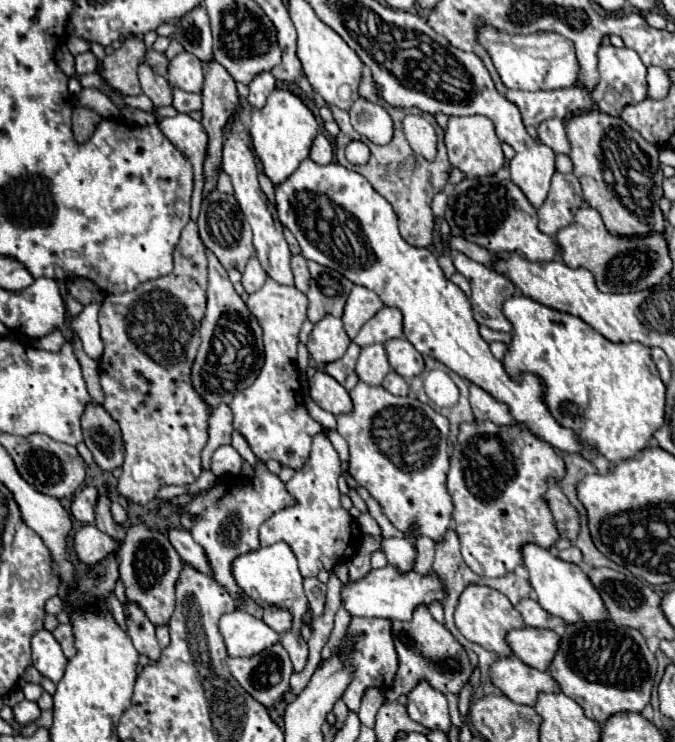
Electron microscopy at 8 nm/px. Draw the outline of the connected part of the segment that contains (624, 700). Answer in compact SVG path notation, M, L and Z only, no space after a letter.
M611 620L567 624L561 634L549 674L565 696L571 696L595 722L607 720L617 712L641 712L649 704L653 680L657 674L655 654L647 648L645 638L635 628L623 628Z

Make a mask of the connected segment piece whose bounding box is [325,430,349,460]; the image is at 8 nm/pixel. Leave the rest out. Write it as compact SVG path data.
M325 430L325 434L329 436L329 440L333 442L333 446L335 446L335 450L339 452L339 456L341 456L341 460L347 460L349 458L349 450L347 450L347 442L335 432L335 430Z

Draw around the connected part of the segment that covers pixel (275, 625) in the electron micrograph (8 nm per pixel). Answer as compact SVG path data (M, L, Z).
M267 606L265 610L263 610L263 622L265 624L269 624L275 632L279 632L279 634L283 634L283 632L287 632L287 630L291 630L291 626L293 626L293 616L291 616L291 612L289 610L285 610L285 608L279 608L279 606Z

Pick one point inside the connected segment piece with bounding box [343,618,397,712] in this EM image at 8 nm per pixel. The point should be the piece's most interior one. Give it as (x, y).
(375, 662)

